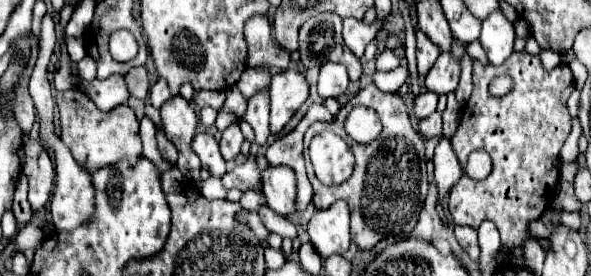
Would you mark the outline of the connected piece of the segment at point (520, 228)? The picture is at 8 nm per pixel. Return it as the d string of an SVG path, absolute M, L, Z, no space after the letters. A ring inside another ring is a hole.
M512 53L502 65L494 67L488 65L486 69L480 65L480 61L474 61L474 89L470 95L470 101L464 105L462 109L462 117L460 117L460 125L452 137L452 147L458 155L458 161L462 165L462 169L468 163L468 155L472 151L488 151L488 155L492 157L492 173L484 179L484 181L474 181L468 175L462 175L460 181L452 187L450 191L450 213L452 219L456 221L456 225L470 225L470 227L480 227L482 221L490 219L496 223L500 237L502 237L502 249L512 249L514 245L522 245L528 237L528 223L532 219L538 219L542 215L542 211L548 207L550 199L556 193L556 185L558 185L558 153L572 129L572 115L566 107L566 103L562 103L562 93L574 83L574 75L572 69L568 65L558 65L552 71L544 71L538 63L536 57L524 55L524 87L518 89L518 53ZM496 75L510 75L512 77L512 91L504 97L494 97L488 93L488 83L496 77ZM518 97L522 99L522 105L526 105L526 109L518 109Z

